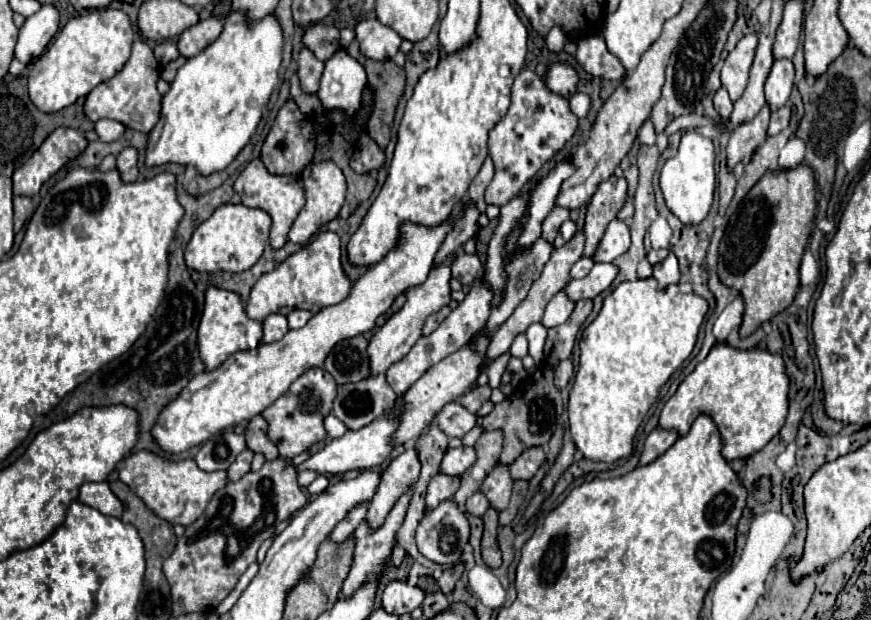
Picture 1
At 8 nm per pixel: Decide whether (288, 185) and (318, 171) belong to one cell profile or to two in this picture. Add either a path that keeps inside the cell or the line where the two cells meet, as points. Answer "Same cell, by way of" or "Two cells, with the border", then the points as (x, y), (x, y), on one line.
Two cells, with the border (289, 240), (288, 235), (291, 231), (291, 226), (306, 202), (304, 186), (300, 175)

